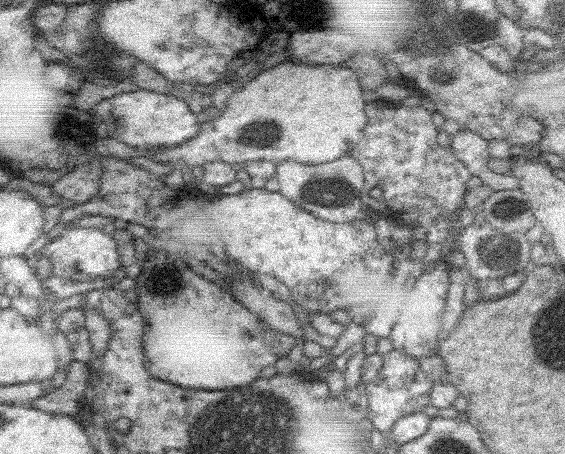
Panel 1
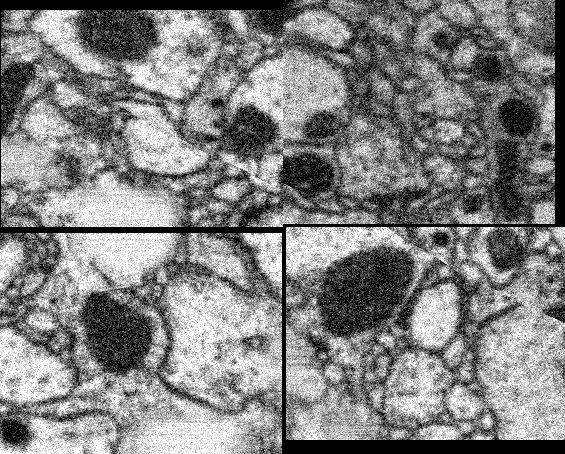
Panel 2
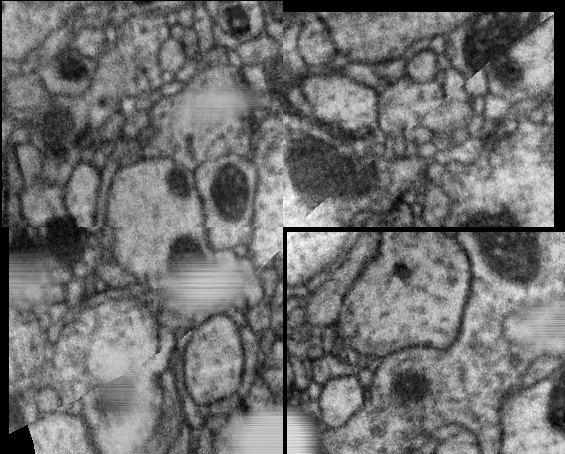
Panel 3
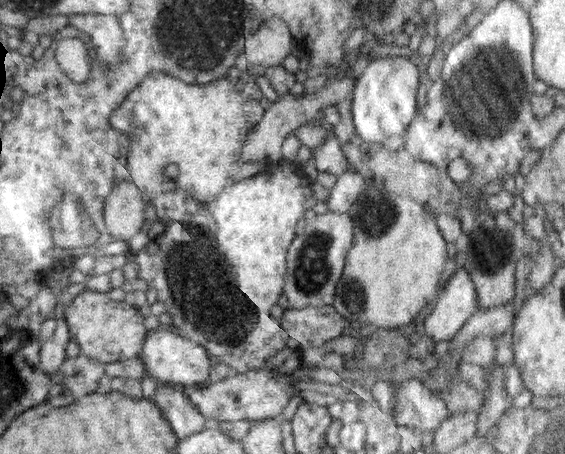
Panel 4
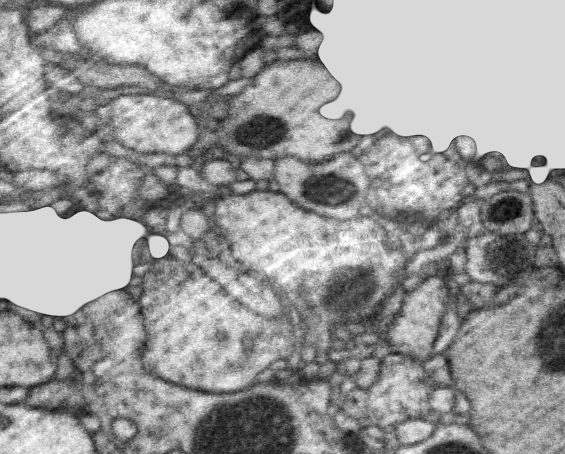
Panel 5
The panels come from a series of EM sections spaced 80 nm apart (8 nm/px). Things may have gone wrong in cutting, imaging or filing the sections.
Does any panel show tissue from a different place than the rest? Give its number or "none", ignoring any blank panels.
none

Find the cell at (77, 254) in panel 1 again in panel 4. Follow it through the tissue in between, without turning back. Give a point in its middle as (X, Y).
(267, 47)

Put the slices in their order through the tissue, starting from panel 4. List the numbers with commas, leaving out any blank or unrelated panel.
4, 2, 3, 5, 1

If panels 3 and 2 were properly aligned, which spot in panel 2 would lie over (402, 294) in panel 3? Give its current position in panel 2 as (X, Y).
(215, 338)

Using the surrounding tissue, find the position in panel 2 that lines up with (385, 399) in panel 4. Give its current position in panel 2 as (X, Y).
(423, 80)

